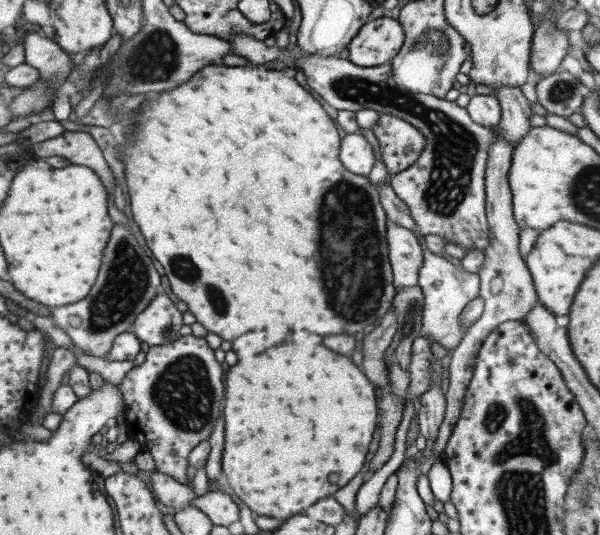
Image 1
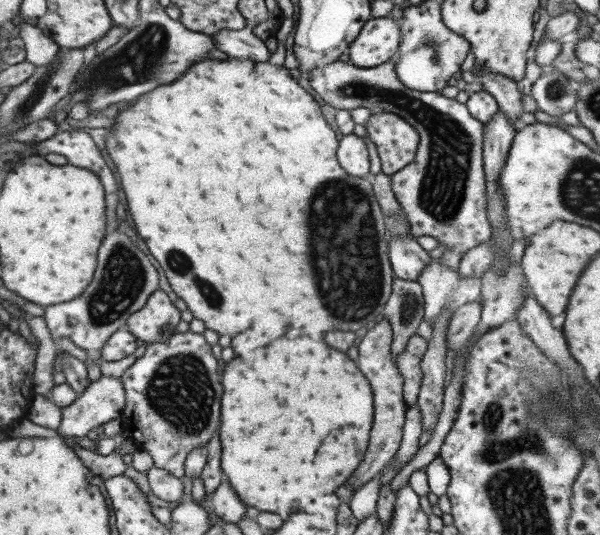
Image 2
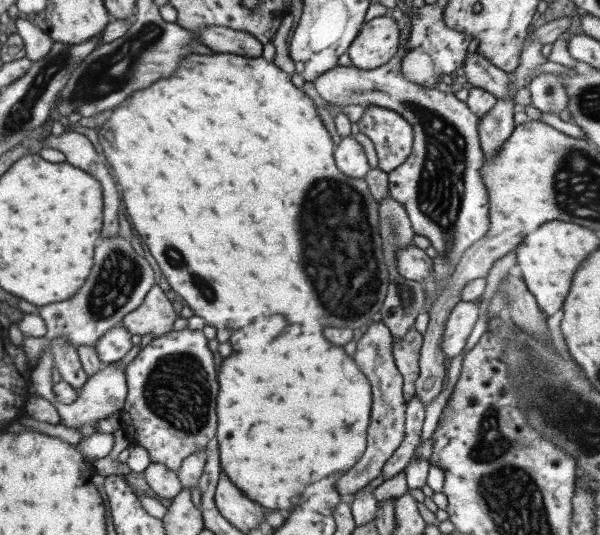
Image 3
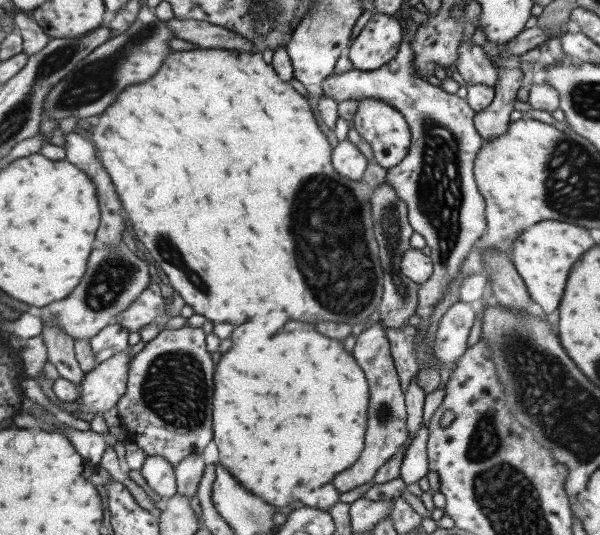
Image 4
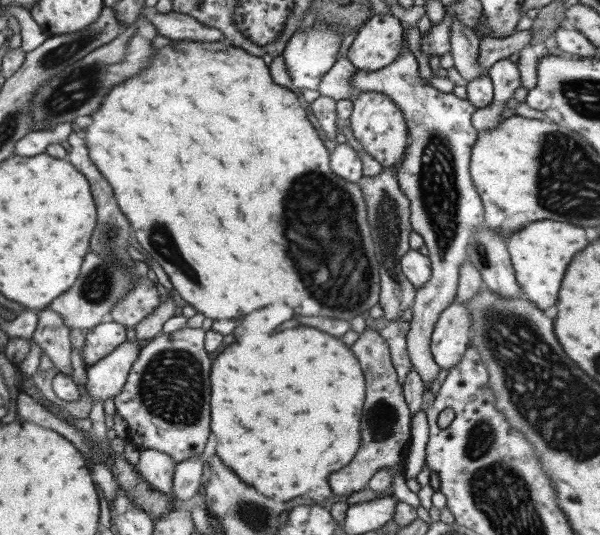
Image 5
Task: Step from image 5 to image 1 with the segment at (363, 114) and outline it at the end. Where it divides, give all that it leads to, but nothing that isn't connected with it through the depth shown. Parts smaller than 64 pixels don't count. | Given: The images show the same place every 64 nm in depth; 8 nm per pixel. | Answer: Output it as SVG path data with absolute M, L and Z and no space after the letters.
M380 114L372 131L379 141L381 160L389 175L411 166L426 146L426 139L419 130L389 114Z

